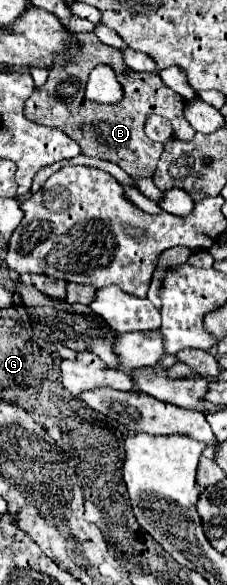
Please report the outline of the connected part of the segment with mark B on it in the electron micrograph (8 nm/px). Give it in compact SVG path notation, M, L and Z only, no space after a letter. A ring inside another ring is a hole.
M94 32L76 34L76 36L78 42L82 44L82 56L78 56L74 64L68 64L64 68L50 68L46 86L34 90L34 94L24 106L24 114L36 124L46 124L72 136L72 140L80 146L84 156L114 162L132 178L152 178L160 154L164 152L164 144L146 138L144 120L148 114L162 114L172 122L174 128L172 138L182 142L192 140L196 132L190 126L190 122L186 122L182 96L176 94L172 88L168 88L158 74L130 70L124 62L122 52L102 44ZM98 64L108 64L116 70L118 82L124 88L122 102L106 106L106 104L96 104L84 96L88 74Z

